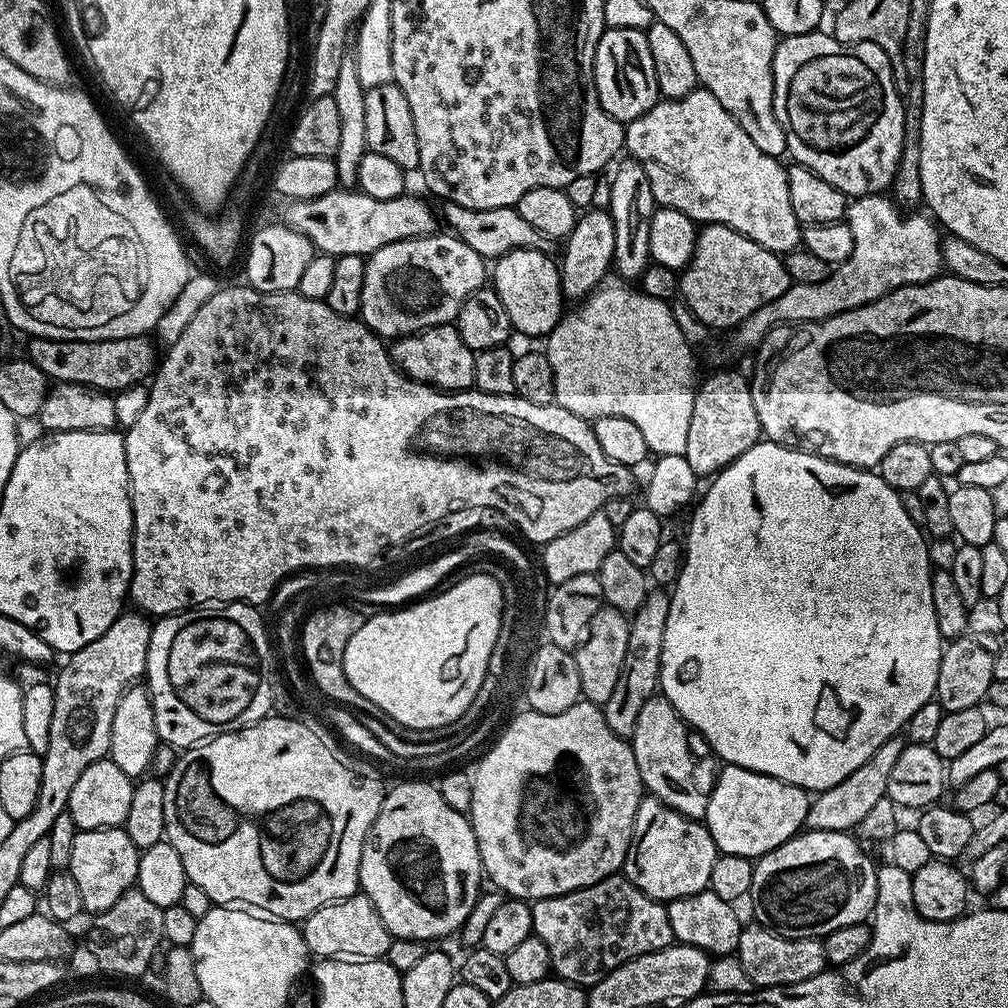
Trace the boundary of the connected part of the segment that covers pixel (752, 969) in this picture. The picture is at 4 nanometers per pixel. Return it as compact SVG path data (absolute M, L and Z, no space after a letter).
M755 922L745 923L740 930L734 955L742 962L753 985L760 988L780 988L783 984L797 984L806 978L814 978L825 971L824 946L816 938L786 938L782 934Z

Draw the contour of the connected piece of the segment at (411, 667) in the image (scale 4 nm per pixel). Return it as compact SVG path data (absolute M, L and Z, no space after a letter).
M478 575L466 578L458 586L445 592L436 592L419 602L409 603L399 610L380 610L377 616L369 615L360 632L344 651L344 673L362 694L370 698L374 706L386 710L390 718L418 730L441 728L464 716L466 710L477 703L485 685L490 654L498 638L500 617L498 610L504 605L504 596L498 591L493 575Z

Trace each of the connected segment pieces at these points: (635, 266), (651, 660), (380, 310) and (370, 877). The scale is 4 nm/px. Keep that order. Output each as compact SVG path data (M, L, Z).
M621 159L615 168L616 173L611 173L610 176L612 189L610 206L607 209L614 218L612 263L615 275L623 276L629 282L636 282L643 276L650 263L650 218L655 214L658 205L650 190L650 178L646 178L646 170L637 160Z
M652 590L631 617L626 642L626 662L622 662L622 674L618 674L618 686L614 686L610 702L602 705L606 726L610 726L614 734L630 738L634 734L634 726L638 726L638 713L641 712L642 705L657 695L660 687L662 634L666 634L666 614L670 614L669 593Z
M440 235L390 242L390 246L382 246L367 257L358 316L377 336L412 336L440 324L452 324L458 310L462 310L462 302L474 290L485 287L484 257L470 250L457 235Z
M408 780L389 787L384 794L378 818L372 823L360 859L360 888L374 902L378 918L386 922L393 938L433 942L455 933L466 922L477 896L482 891L480 851L474 838L472 821L465 813L450 810L435 783Z

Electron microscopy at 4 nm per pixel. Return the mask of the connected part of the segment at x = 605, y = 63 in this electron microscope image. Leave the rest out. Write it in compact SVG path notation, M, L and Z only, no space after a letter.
M605 27L596 47L594 82L602 110L615 120L636 120L653 108L661 99L661 94L654 78L654 58L650 58L647 31Z

